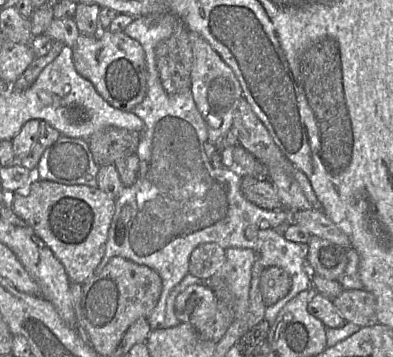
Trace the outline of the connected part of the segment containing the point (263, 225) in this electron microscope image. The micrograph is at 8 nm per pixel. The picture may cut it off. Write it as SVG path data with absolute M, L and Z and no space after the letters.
M136 17L124 30L127 36L141 44L147 66L147 93L132 111L144 122L136 151L139 172L135 183L124 187L115 199L105 255L95 270L98 275L112 258L121 257L159 274L163 283L162 294L147 318L152 330L164 328L167 298L189 274L190 256L196 247L216 243L225 250L249 248L257 252L264 243L261 233L272 229L271 218L288 218L293 223L293 211L267 210L244 196L242 176L231 170L235 146L220 150L220 162L224 167L214 167L210 163L205 153L205 144L209 142L208 129L191 89L175 94L164 89L155 60L155 47L180 28L185 27L178 17L158 20Z

